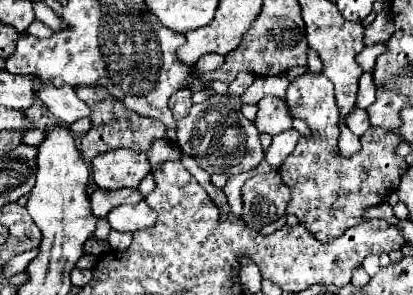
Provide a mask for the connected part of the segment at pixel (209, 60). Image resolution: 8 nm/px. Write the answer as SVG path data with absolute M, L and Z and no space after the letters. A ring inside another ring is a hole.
M203 55L203 57L199 59L199 63L197 63L195 69L197 69L199 73L209 73L209 71L219 69L223 63L225 63L225 57L223 57L223 55Z

